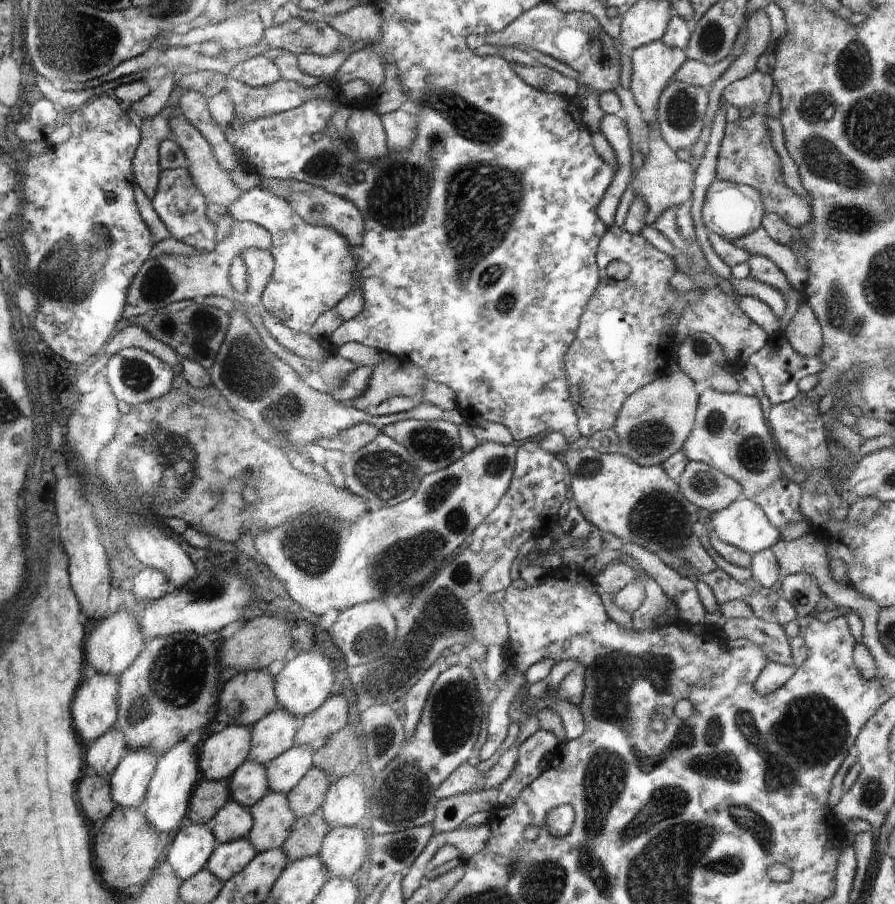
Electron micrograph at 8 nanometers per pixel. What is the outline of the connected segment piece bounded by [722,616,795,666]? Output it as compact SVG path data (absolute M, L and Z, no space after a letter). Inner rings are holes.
M758 617L727 619L722 631L728 639L746 638L750 643L763 647L772 661L783 665L794 665L790 650L790 639L780 624Z

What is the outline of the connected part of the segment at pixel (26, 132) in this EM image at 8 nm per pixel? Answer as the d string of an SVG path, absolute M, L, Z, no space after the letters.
M42 98L34 104L30 118L24 120L24 126L20 122L20 138L24 136L26 142L46 140L50 136L50 130L54 132L58 128L58 112L52 100Z

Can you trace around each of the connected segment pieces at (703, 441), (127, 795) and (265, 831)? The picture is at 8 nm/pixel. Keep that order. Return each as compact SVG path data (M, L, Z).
M710 387L700 394L696 424L682 452L688 461L706 463L731 476L743 487L743 494L754 500L776 481L786 478L772 441L774 438L770 436L760 401L755 396L722 393Z
M130 749L112 776L113 794L118 804L144 808L159 759L155 751L152 754L148 749Z
M270 791L250 807L254 816L254 828L250 832L250 842L258 852L280 849L292 836L298 816L292 810L286 793Z

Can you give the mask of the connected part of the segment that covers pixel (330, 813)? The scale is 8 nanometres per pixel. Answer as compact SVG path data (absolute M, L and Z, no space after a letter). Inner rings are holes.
M348 775L334 781L320 814L330 827L356 827L366 814L366 796L358 776Z

